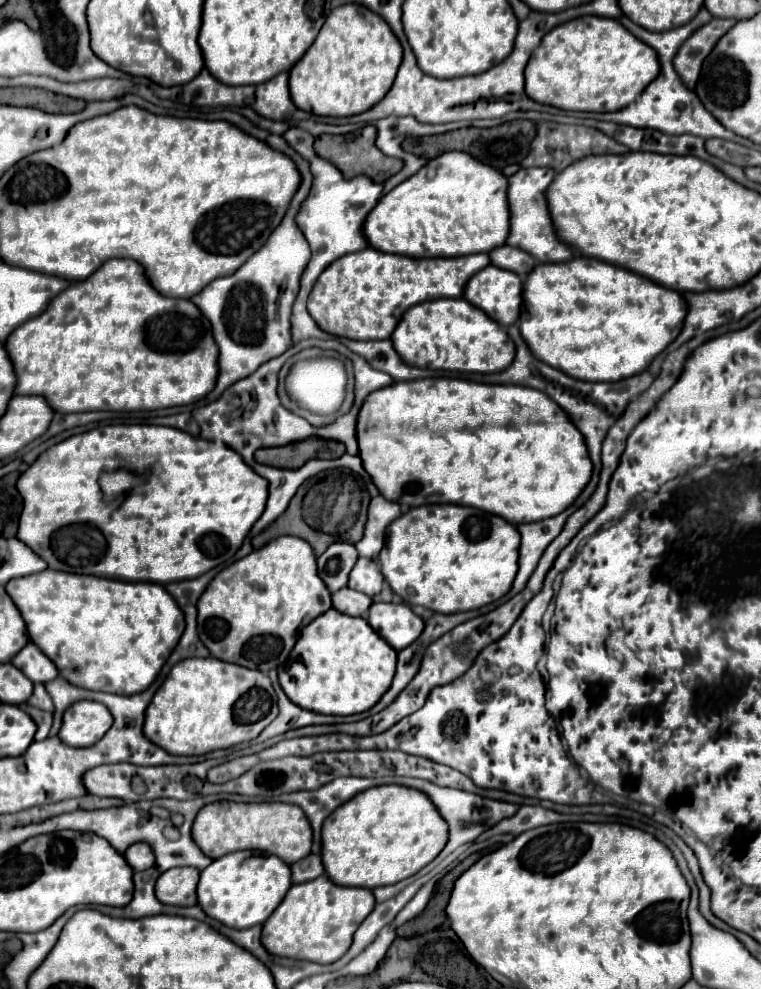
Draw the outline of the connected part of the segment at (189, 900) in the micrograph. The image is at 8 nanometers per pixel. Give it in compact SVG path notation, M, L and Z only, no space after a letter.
M176 867L164 871L156 881L156 899L164 905L196 905L196 885L200 871L192 867Z

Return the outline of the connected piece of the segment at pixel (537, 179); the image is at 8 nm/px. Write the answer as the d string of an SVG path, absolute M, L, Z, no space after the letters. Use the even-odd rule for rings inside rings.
M544 167L520 169L508 177L506 197L508 197L508 207L510 207L510 231L508 231L506 243L530 253L540 263L542 261L566 261L566 259L572 259L574 255L574 251L568 245L564 245L562 241L554 237L554 227L552 227L550 213L546 207L546 197L544 197L552 179L554 179L554 173Z

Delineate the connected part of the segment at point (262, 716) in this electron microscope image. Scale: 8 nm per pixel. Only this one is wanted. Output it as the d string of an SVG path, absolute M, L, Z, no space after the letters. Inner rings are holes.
M194 657L176 663L154 693L144 717L144 735L172 755L206 755L256 739L276 713L276 693L268 675L214 657Z

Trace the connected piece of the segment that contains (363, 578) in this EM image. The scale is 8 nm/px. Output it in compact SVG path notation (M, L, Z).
M360 557L350 573L350 581L348 581L348 587L352 587L354 591L360 591L360 593L366 593L368 597L376 597L382 589L382 573L376 565L376 561L368 561L364 557Z

